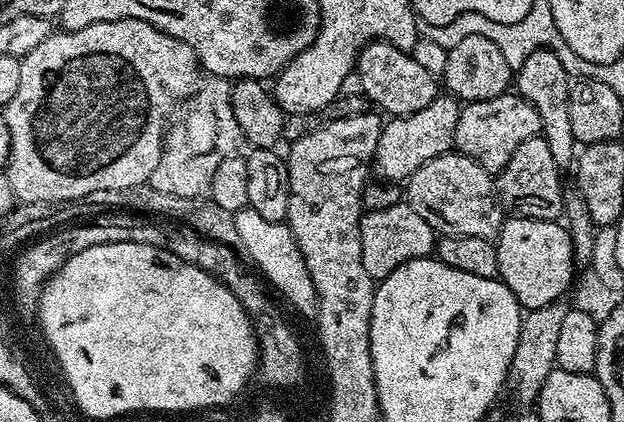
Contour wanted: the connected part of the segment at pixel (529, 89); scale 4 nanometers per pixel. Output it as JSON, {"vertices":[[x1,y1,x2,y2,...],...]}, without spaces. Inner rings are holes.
{"vertices":[[539,49,529,55,515,73,516,92,535,107,541,120,540,136,544,137,547,147,551,147,551,156,555,158,555,163,562,167,572,166,579,152,578,141,571,131,568,110,570,86,571,78,560,63,559,57,550,49]]}

